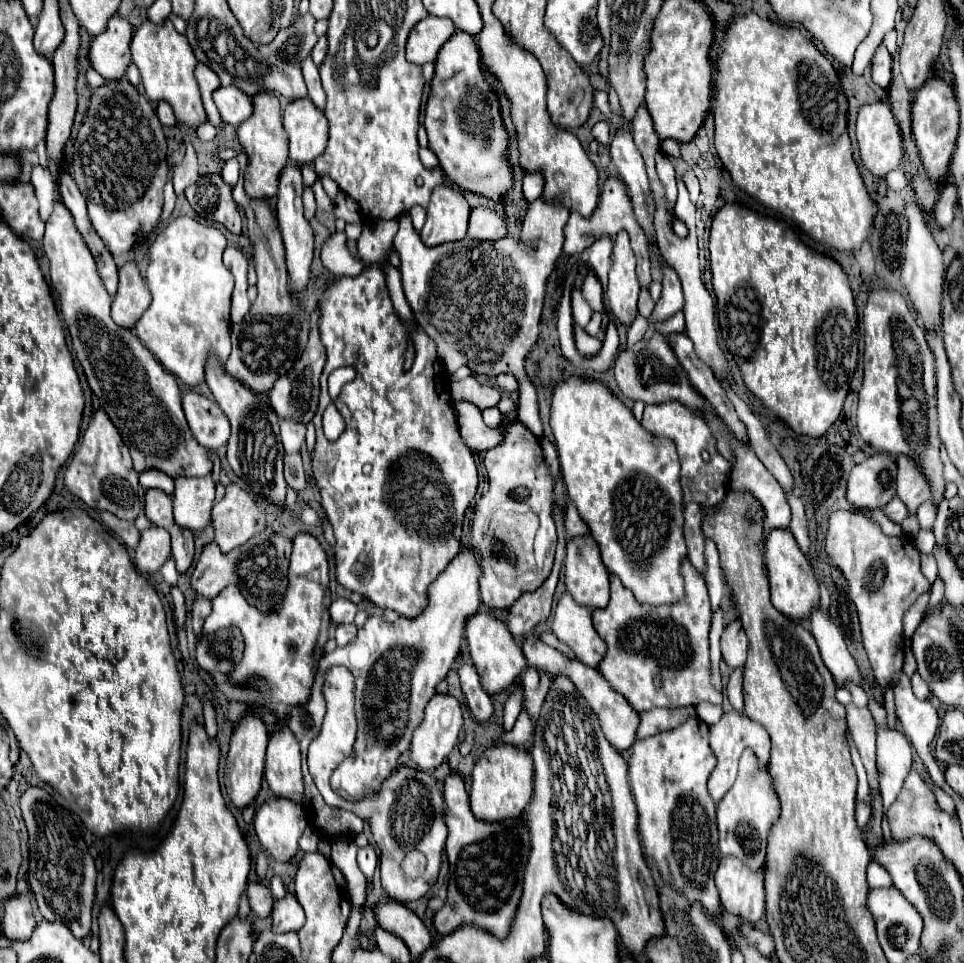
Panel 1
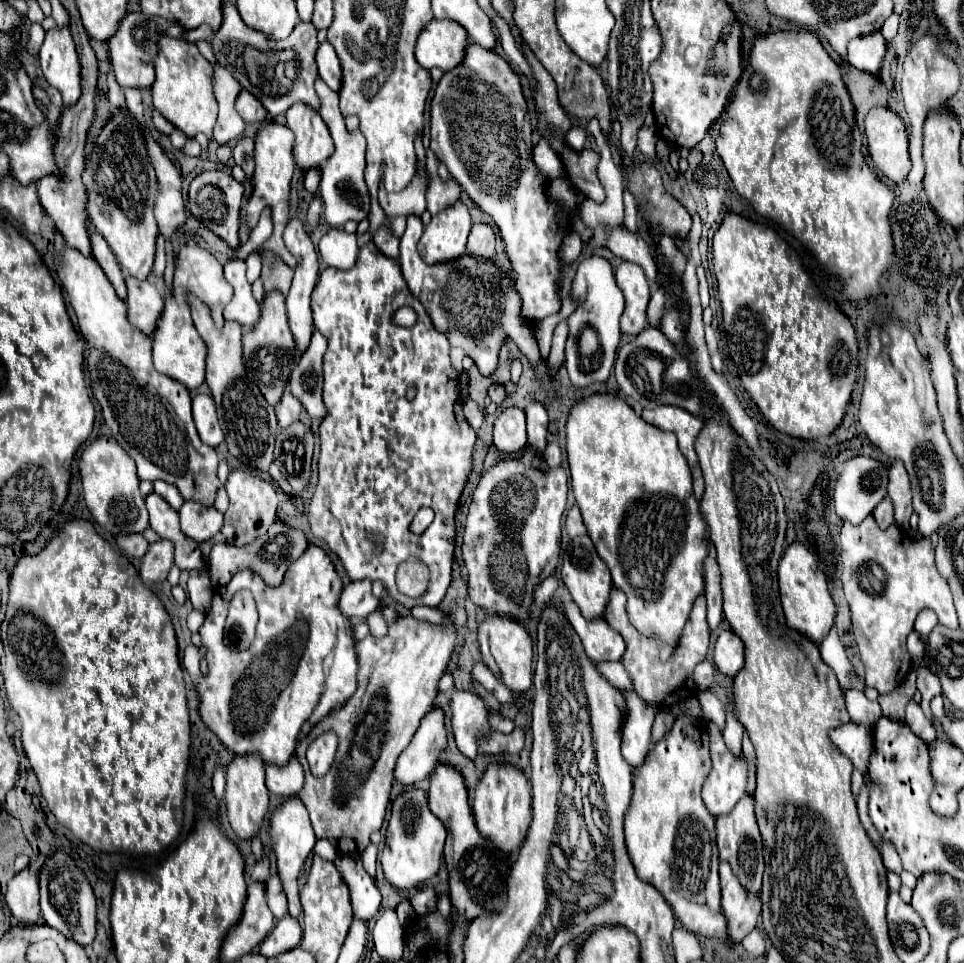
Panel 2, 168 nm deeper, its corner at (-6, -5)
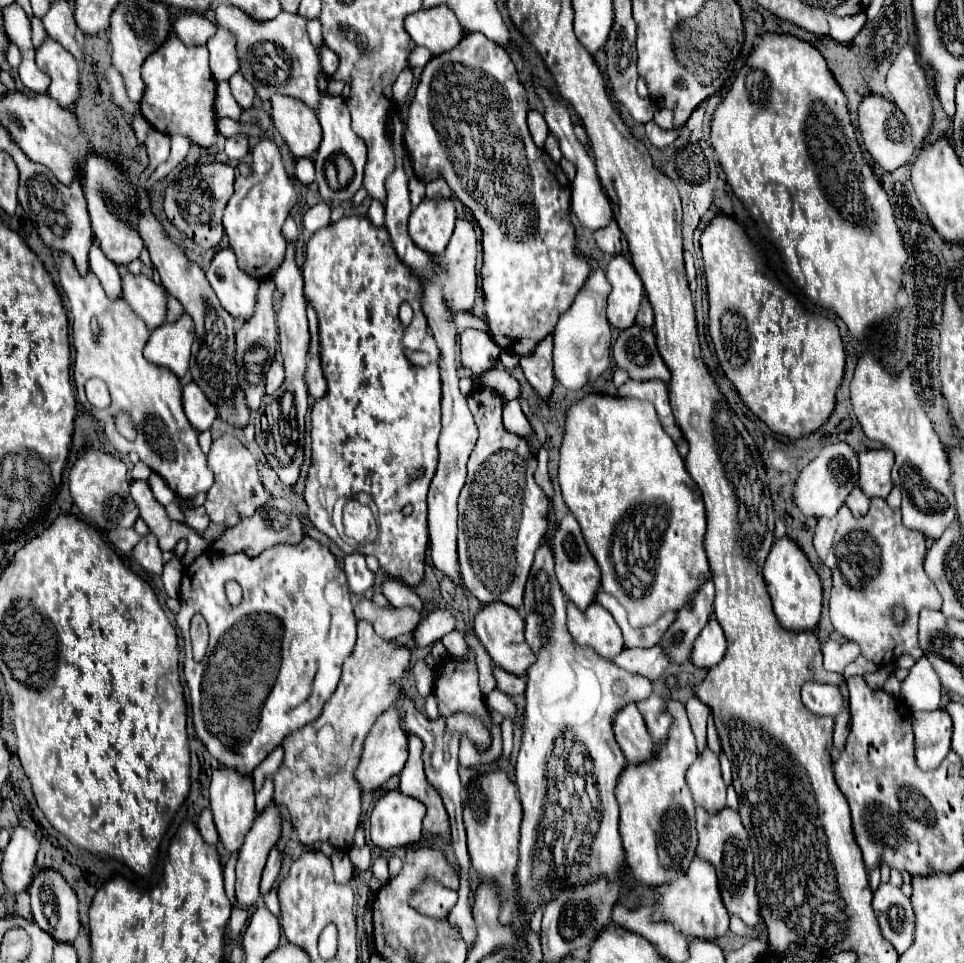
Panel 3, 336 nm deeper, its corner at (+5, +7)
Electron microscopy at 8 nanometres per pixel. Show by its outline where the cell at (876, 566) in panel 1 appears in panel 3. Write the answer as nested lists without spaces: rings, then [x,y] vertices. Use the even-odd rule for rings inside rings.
[[[883,498],[871,500],[871,510],[865,518],[855,518],[847,506],[843,506],[837,518],[819,518],[815,530],[815,550],[823,564],[833,572],[831,588],[831,624],[849,642],[861,646],[861,654],[875,666],[893,664],[901,654],[911,654],[915,660],[923,656],[917,642],[917,620],[923,608],[941,610],[941,594],[923,570],[925,560],[925,540],[919,532],[909,530],[901,522],[901,512],[891,510]],[[901,608],[905,612],[903,622],[895,622],[893,610]]]

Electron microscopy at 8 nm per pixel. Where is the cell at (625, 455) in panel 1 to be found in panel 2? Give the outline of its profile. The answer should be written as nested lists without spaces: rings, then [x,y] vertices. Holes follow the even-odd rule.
[[[594,394],[570,410],[566,424],[566,456],[572,492],[588,536],[606,562],[614,586],[628,598],[626,610],[630,622],[644,636],[656,638],[660,654],[670,654],[682,634],[694,600],[704,592],[704,560],[708,556],[708,524],[694,498],[690,468],[678,450],[676,436],[644,422],[626,400],[610,394]]]

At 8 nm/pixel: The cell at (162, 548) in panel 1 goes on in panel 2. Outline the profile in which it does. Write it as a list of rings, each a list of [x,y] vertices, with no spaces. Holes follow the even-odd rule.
[[[158,540],[150,544],[146,556],[142,558],[140,576],[146,584],[164,582],[170,566],[174,564],[174,546],[168,540]]]

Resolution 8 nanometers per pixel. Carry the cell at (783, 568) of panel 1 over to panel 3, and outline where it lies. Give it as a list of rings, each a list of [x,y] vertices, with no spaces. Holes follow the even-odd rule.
[[[787,536],[779,538],[763,566],[763,578],[767,584],[767,592],[773,602],[773,610],[777,620],[787,630],[815,630],[821,616],[823,606],[823,586],[819,574],[809,564],[803,550]]]

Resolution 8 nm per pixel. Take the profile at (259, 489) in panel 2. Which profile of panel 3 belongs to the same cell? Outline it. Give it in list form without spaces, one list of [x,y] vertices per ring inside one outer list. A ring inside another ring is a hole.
[[[223,434],[221,438],[217,438],[211,446],[207,462],[215,474],[215,484],[207,492],[207,500],[205,500],[207,514],[213,522],[219,522],[225,526],[235,526],[241,522],[241,518],[253,516],[255,510],[267,502],[269,496],[259,480],[257,462],[255,462],[253,454],[235,436]]]

